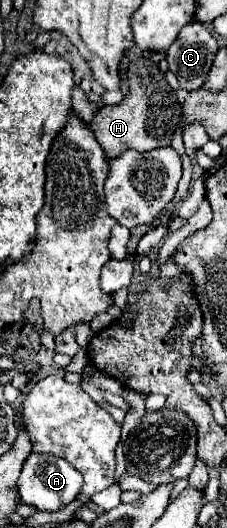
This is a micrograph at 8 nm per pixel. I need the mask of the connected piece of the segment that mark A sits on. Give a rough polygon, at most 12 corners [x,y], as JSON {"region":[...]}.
{"region":[[33,452],[17,488],[23,504],[59,512],[83,476],[67,460]]}

